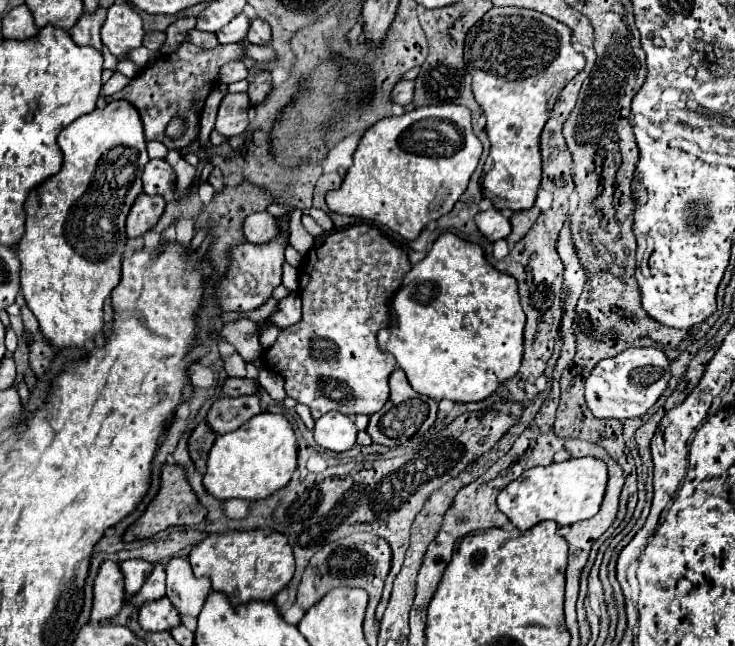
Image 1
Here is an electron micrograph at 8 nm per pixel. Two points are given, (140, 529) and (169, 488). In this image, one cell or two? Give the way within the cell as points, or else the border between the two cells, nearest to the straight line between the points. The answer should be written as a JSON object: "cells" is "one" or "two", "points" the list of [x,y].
{"cells":"one","points":[[152,510]]}

